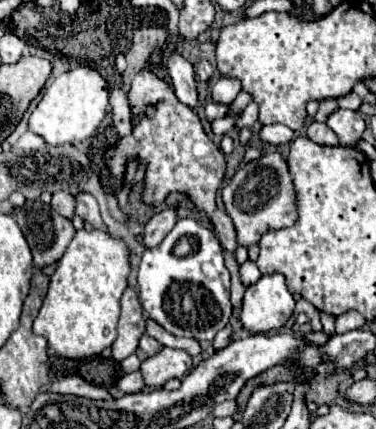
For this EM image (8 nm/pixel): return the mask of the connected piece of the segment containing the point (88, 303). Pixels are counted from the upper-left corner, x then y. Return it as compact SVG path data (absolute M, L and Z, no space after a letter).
M78 230L66 254L50 276L44 304L34 320L34 334L48 340L48 346L62 358L84 360L98 356L116 338L120 298L128 278L126 244L102 230Z

